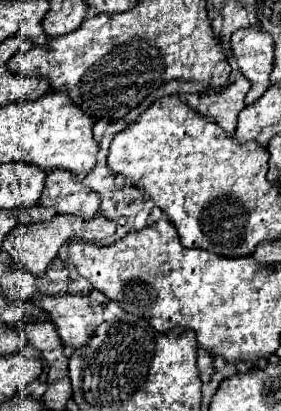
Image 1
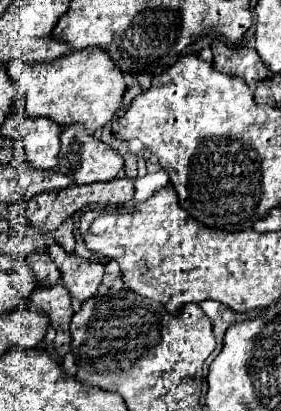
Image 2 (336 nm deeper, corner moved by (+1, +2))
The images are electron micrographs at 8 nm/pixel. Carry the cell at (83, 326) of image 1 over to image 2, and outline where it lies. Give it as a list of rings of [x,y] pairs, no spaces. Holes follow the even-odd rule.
[[[57,242],[49,246],[49,252],[57,262],[63,284],[69,288],[73,298],[83,302],[97,292],[105,274],[105,264],[101,260],[85,260],[77,254],[67,254]]]

